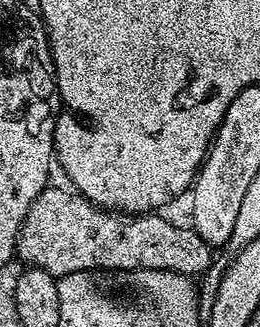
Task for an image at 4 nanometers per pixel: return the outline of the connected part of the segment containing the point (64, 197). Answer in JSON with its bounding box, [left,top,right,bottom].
[16,187,211,278]

